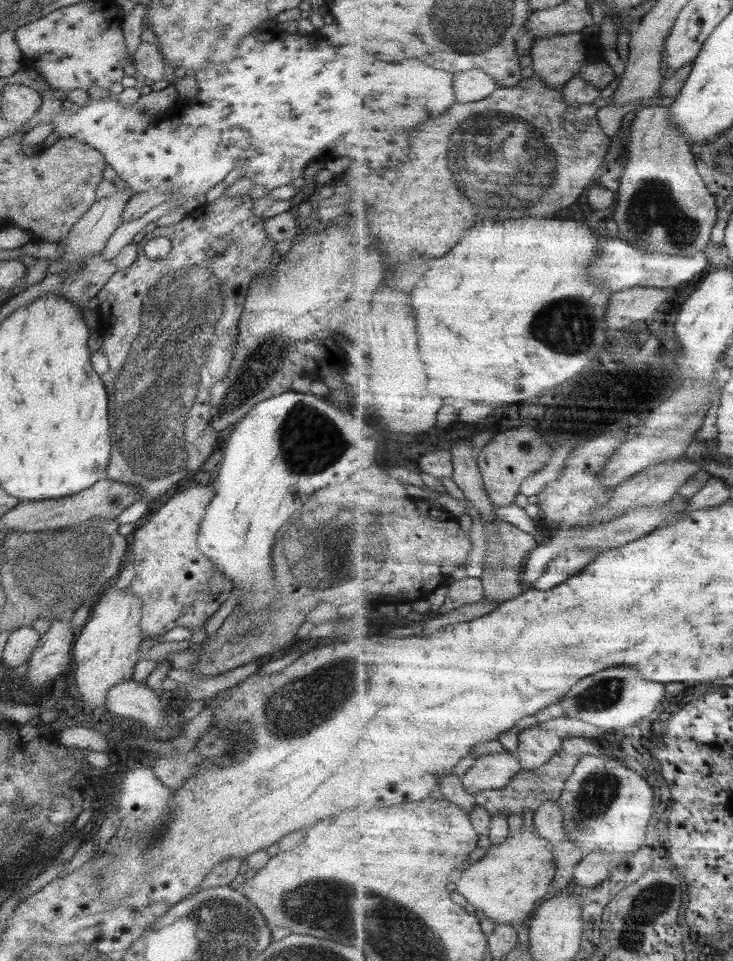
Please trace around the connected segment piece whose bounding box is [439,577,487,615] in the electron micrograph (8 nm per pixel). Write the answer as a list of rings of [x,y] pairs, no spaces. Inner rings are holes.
[[[466,577],[452,581],[449,585],[448,597],[439,612],[445,615],[464,605],[482,602],[486,598],[485,582],[482,577]]]

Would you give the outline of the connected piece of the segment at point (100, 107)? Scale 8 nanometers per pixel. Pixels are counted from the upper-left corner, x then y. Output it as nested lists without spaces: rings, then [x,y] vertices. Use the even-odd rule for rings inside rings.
[[[271,28],[262,31],[255,30],[247,34],[240,41],[239,49],[232,60],[224,60],[222,64],[209,66],[196,72],[196,78],[200,87],[200,92],[197,96],[183,99],[162,113],[152,115],[150,113],[142,113],[136,107],[136,103],[131,106],[124,106],[120,103],[120,99],[117,96],[118,89],[116,89],[108,98],[98,100],[89,98],[88,102],[81,106],[81,109],[75,114],[70,113],[64,106],[61,106],[62,111],[57,115],[53,115],[52,119],[54,121],[51,123],[56,125],[53,131],[58,132],[57,140],[68,140],[68,138],[72,137],[102,153],[106,158],[106,162],[120,175],[126,186],[134,190],[135,194],[150,191],[151,188],[166,186],[166,191],[170,191],[173,194],[172,201],[178,201],[181,204],[182,201],[191,199],[193,196],[206,194],[213,186],[223,181],[224,177],[234,167],[240,167],[243,170],[243,177],[250,178],[254,185],[260,184],[272,190],[273,188],[278,188],[278,186],[292,184],[293,179],[303,176],[304,169],[309,163],[319,159],[326,159],[336,167],[343,165],[354,166],[356,164],[357,168],[362,164],[362,160],[368,160],[370,166],[372,166],[369,169],[376,171],[402,166],[402,164],[410,162],[410,154],[412,154],[410,141],[413,130],[421,124],[428,122],[432,117],[438,118],[446,114],[458,103],[457,89],[455,88],[456,74],[455,72],[436,68],[422,59],[404,59],[402,62],[394,62],[394,64],[376,60],[366,50],[364,52],[352,50],[352,44],[343,41],[333,32],[325,38],[321,38],[320,42],[316,42],[314,50],[312,50],[312,40],[308,38],[308,34],[291,34],[279,28]]]

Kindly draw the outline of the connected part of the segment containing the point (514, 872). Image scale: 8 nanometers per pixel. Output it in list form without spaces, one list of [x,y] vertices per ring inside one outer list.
[[[523,826],[522,829],[511,833],[509,839],[502,844],[492,844],[489,854],[480,862],[469,864],[463,869],[461,879],[456,882],[457,891],[464,895],[468,900],[472,909],[484,912],[486,916],[493,918],[500,923],[514,923],[524,920],[530,916],[534,916],[536,910],[536,902],[542,900],[548,892],[550,886],[556,880],[557,864],[556,845],[546,838],[538,828],[534,826],[533,830]]]

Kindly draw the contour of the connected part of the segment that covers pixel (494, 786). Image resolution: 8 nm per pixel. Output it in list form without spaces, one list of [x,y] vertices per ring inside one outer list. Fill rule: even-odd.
[[[505,750],[495,756],[480,757],[461,783],[474,795],[486,790],[500,790],[508,787],[522,769],[524,770],[517,753]]]

